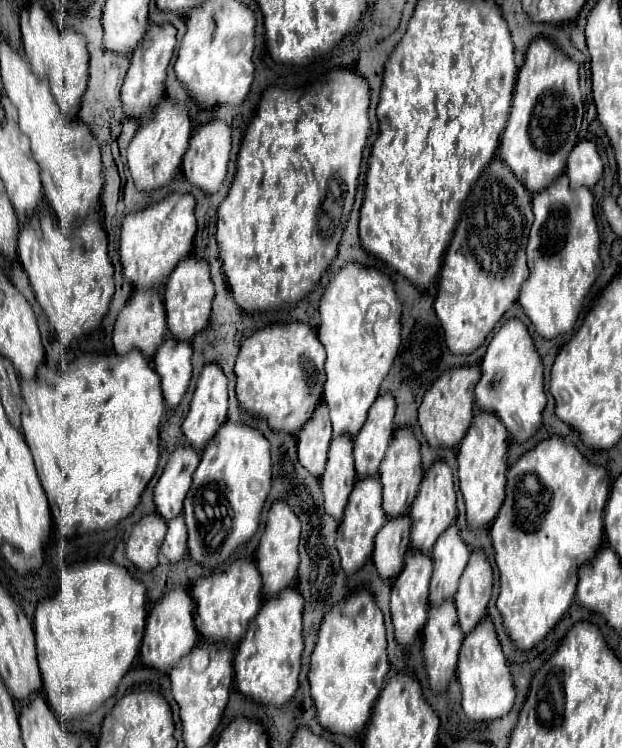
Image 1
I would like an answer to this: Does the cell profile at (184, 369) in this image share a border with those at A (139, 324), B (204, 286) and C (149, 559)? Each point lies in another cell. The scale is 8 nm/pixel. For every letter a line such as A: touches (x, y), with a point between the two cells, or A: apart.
A: touches (158, 347)
B: touches (178, 339)
C: apart

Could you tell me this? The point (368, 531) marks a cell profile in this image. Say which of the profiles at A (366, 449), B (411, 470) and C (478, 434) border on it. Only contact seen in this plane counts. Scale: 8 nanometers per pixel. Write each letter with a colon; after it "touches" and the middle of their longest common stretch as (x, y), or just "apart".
A: touches (368, 475)
B: touches (381, 497)
C: apart

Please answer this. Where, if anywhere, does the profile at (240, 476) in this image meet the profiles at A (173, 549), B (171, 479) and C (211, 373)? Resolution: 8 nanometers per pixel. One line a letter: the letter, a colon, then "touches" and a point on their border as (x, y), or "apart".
A: touches (186, 533)
B: touches (190, 483)
C: touches (213, 436)

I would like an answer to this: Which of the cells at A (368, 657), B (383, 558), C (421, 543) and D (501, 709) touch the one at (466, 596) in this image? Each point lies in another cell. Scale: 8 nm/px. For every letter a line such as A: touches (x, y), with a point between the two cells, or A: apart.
A: apart
B: apart
C: apart
D: touches (475, 627)

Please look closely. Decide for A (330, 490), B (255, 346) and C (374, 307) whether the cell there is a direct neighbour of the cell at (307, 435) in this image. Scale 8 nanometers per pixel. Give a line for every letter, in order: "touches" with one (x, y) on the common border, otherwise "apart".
A: touches (327, 458)
B: touches (309, 418)
C: touches (329, 418)

